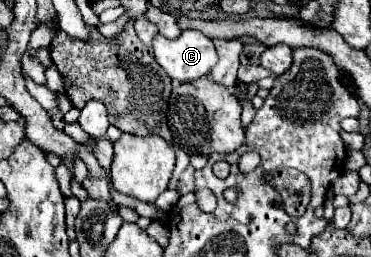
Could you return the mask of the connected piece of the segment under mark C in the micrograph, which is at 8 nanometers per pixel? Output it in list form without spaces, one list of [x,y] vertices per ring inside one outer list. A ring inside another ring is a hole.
[[[182,31],[174,41],[158,35],[154,39],[152,55],[176,81],[196,81],[206,77],[218,59],[212,39],[200,31]]]

